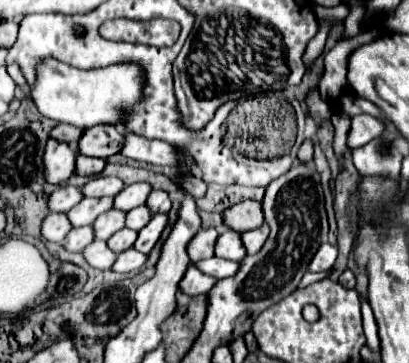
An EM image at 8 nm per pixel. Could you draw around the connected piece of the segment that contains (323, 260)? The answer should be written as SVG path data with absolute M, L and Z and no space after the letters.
M324 243L318 253L314 255L312 263L310 263L310 271L328 271L332 269L332 265L336 263L336 257L338 257L338 247L330 245L330 243Z

